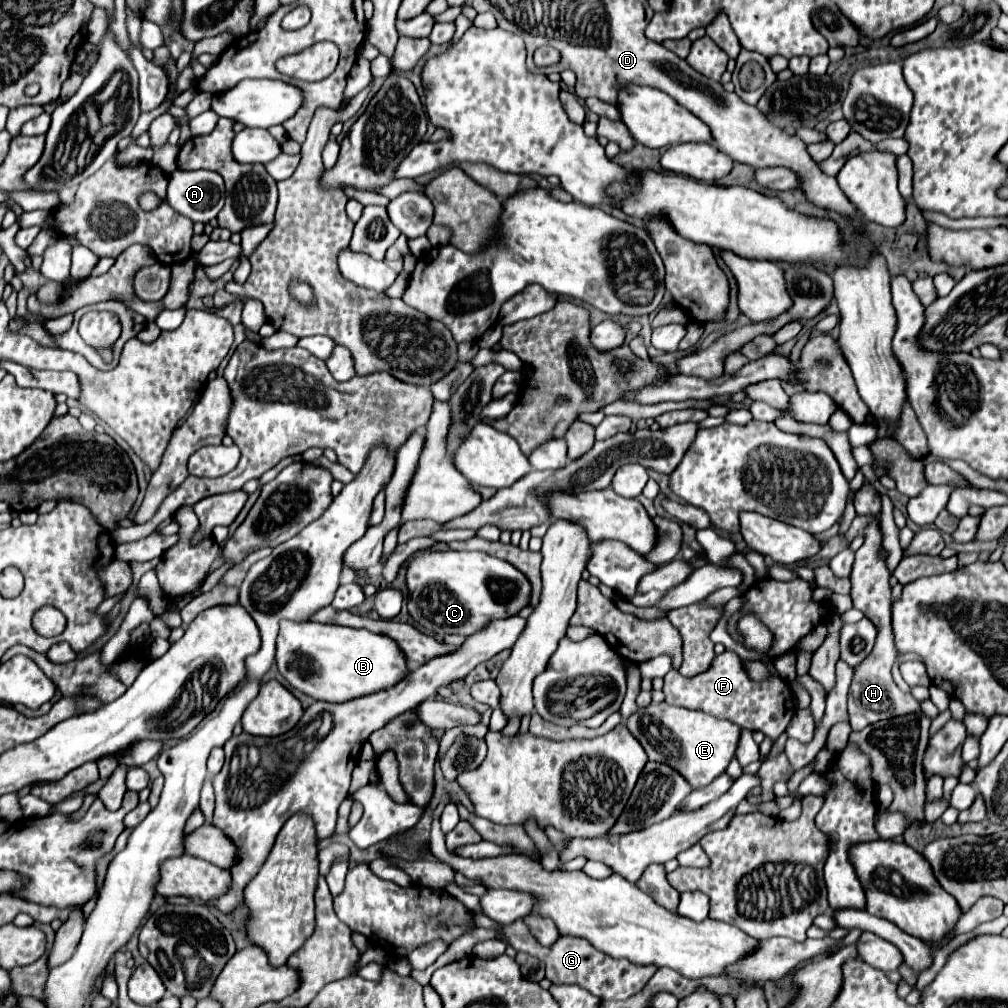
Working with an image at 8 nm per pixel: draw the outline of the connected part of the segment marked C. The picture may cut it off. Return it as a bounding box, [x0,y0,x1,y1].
[407,552,531,636]

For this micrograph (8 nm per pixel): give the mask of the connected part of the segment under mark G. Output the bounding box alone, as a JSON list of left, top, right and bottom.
[503,920,657,1000]

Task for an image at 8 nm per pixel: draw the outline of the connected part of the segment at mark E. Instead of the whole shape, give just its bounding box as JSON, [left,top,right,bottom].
[627,702,741,788]

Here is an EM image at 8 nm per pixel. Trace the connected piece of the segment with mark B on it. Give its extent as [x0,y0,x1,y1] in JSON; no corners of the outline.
[277,620,411,702]

